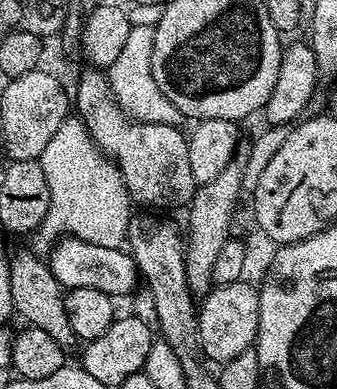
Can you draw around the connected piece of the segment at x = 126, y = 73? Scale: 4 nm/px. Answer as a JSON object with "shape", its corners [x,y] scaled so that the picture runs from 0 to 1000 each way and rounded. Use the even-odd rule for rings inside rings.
{"shape":[[[395,64],[386,93],[374,93],[374,113],[365,118],[350,154],[338,154],[338,165],[318,172],[315,180],[332,244],[341,247],[344,265],[377,288],[380,301],[401,303],[407,314],[454,314],[457,319],[543,326],[552,314],[546,290],[516,267],[504,267],[504,257],[493,257],[481,226],[469,226],[469,216],[457,206],[457,185],[451,183],[454,134],[454,69],[448,64]]]}

